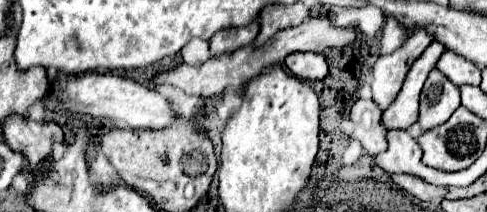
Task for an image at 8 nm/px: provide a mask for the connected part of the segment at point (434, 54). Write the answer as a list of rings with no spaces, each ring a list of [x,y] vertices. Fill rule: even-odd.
[[[431,43],[425,53],[413,63],[403,89],[395,97],[395,101],[383,111],[383,127],[387,131],[391,129],[409,129],[415,123],[415,115],[419,109],[419,93],[423,89],[423,83],[427,79],[427,73],[435,67],[439,61],[439,55],[443,53],[443,47],[439,43]]]

